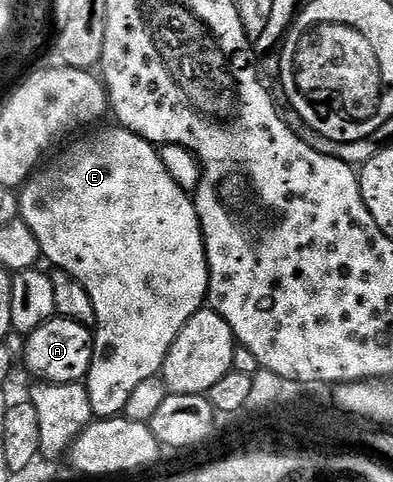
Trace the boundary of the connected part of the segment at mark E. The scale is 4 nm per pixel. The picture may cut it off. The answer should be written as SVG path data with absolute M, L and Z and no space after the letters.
M111 126L105 131L93 130L88 133L93 135L88 135L85 139L77 138L72 141L77 143L69 142L63 148L65 151L49 167L41 166L18 191L19 218L23 219L26 225L30 225L30 233L38 237L41 256L45 260L49 259L53 263L51 265L53 268L65 271L67 275L74 277L84 286L86 293L90 293L90 301L94 301L96 325L92 341L92 364L88 370L86 386L90 393L90 409L97 420L123 416L126 401L130 401L130 393L134 393L135 387L142 385L142 381L163 372L166 353L170 353L170 345L174 345L186 321L190 321L190 317L194 317L194 313L198 313L205 306L208 297L208 258L204 248L204 234L200 228L200 215L196 212L193 196L181 189L177 181L170 177L166 166L162 163L159 150L153 144L147 143L141 135L135 135L133 131L127 131L125 127Z

